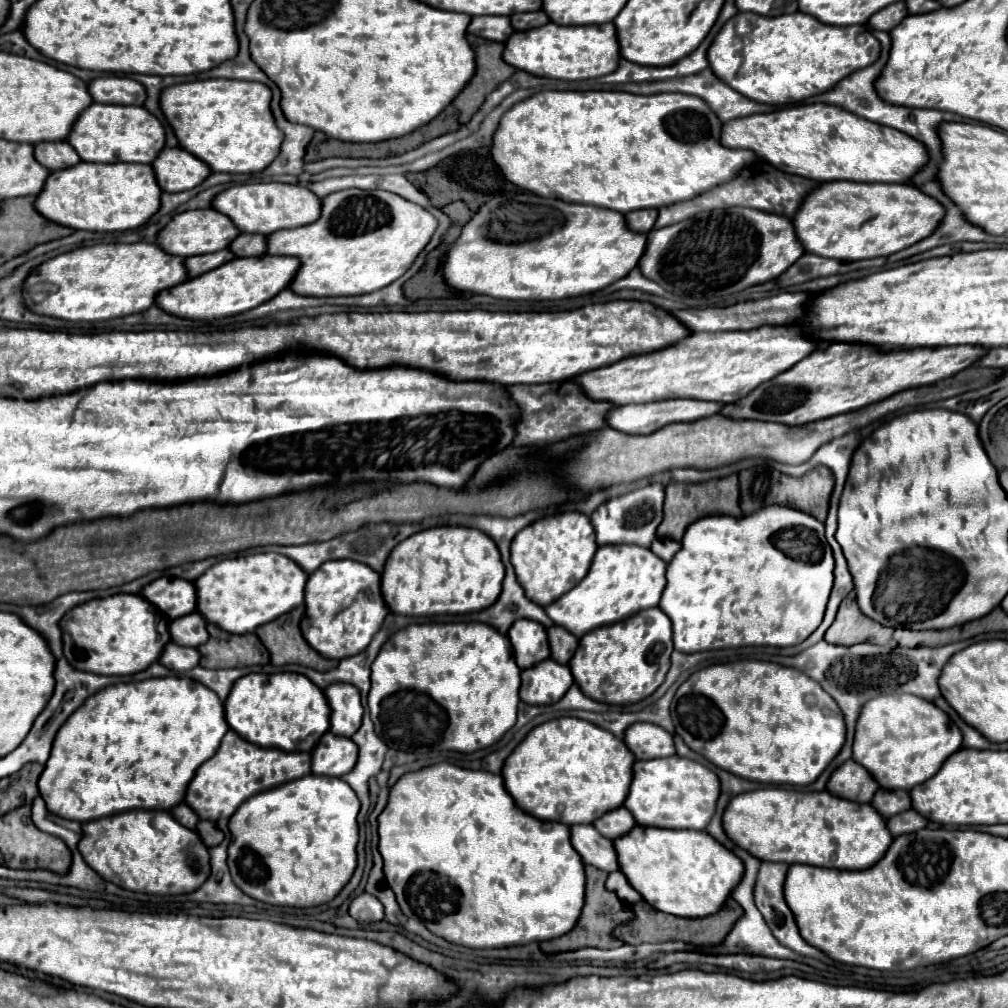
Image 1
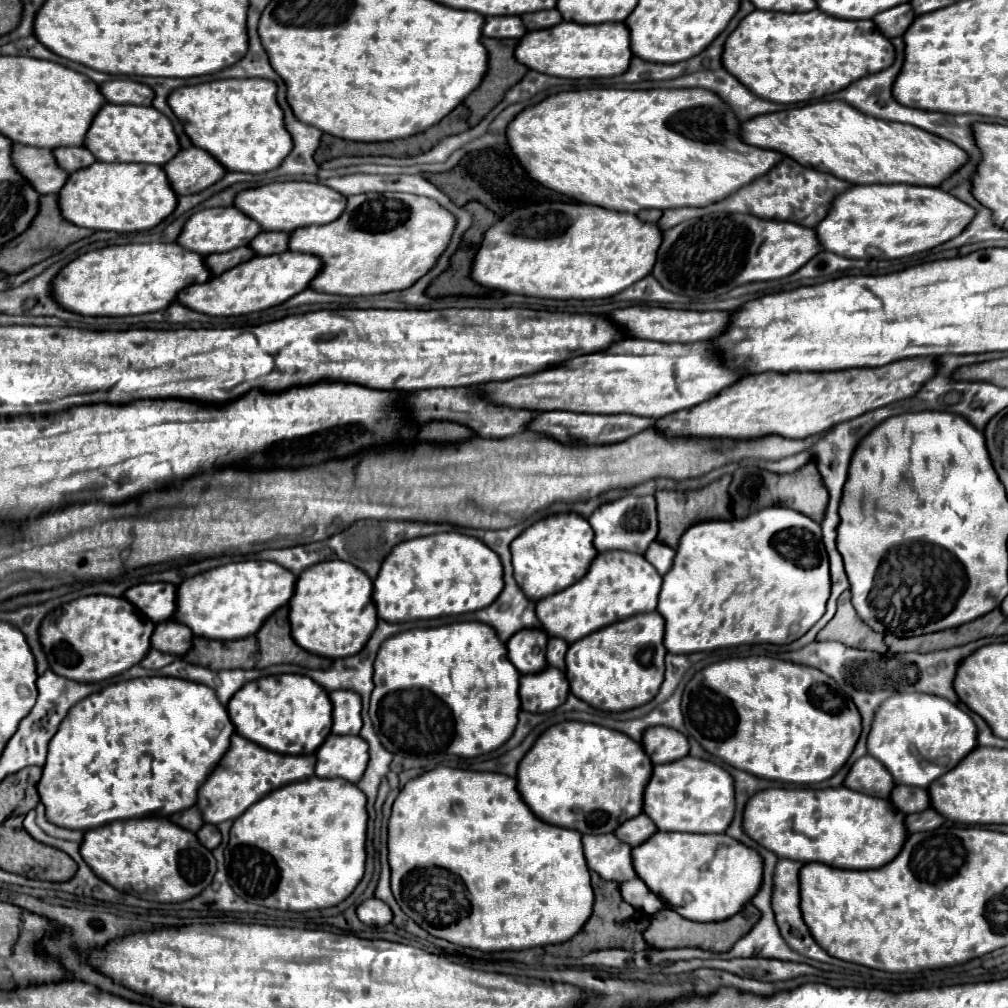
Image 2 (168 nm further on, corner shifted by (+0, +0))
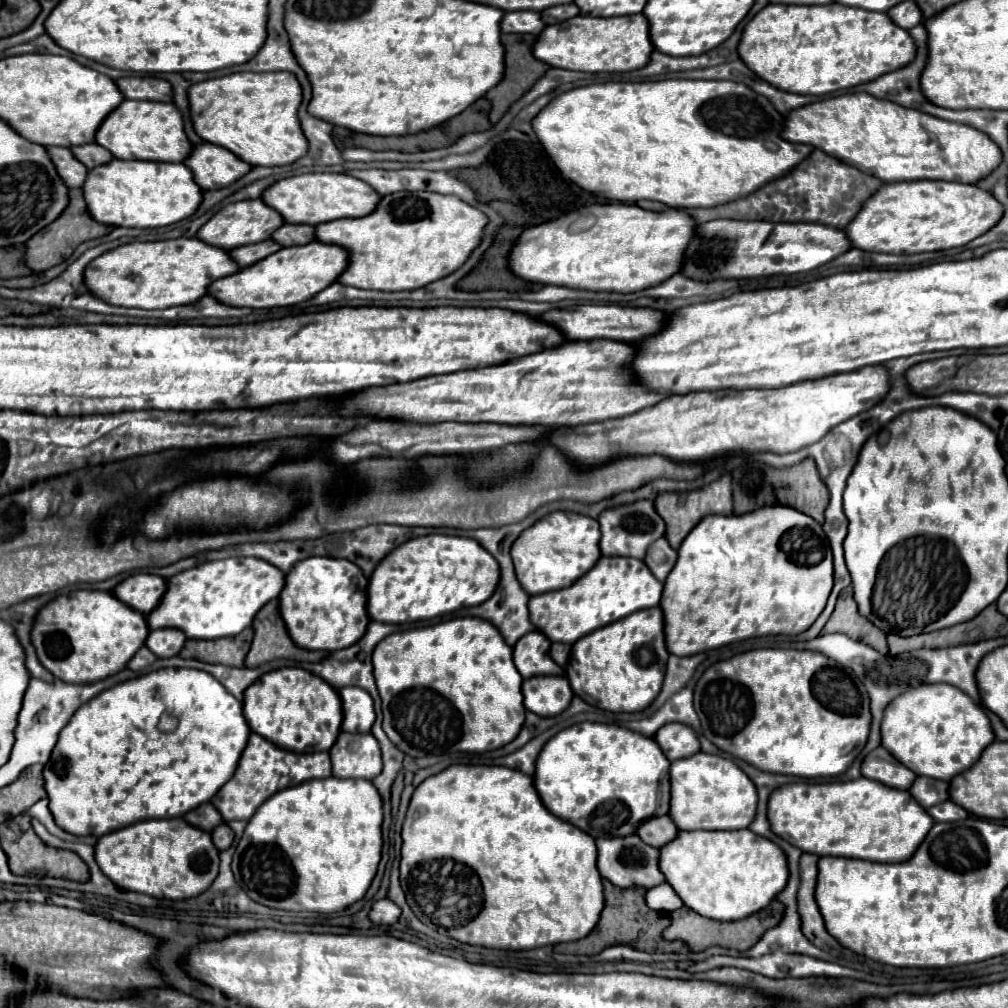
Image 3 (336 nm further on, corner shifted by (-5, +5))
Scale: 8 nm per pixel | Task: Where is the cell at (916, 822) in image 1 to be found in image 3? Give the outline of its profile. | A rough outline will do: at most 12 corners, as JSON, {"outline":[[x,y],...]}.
{"outline":[[951,800],[929,808],[927,814],[936,823],[967,818],[961,806]]}

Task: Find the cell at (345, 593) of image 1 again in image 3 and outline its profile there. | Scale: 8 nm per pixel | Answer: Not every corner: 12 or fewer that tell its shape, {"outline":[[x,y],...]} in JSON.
{"outline":[[311,556],[279,596],[307,650],[363,638],[369,580],[357,564]]}

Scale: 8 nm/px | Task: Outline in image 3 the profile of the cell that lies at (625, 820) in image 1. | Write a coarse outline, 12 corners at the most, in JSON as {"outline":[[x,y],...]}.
{"outline":[[655,816],[635,832],[645,844],[661,848],[677,834],[669,816]]}

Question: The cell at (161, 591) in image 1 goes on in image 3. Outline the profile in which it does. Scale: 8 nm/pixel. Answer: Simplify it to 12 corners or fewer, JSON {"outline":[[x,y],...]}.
{"outline":[[133,574],[113,590],[145,616],[161,604],[167,580]]}

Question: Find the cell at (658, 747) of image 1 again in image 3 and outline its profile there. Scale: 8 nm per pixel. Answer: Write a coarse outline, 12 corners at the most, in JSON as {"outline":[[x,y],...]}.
{"outline":[[665,724],[655,734],[671,762],[699,752],[685,724]]}

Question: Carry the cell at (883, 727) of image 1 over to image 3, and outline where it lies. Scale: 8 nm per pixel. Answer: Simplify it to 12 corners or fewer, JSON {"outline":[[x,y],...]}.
{"outline":[[951,684],[899,694],[881,746],[949,782],[995,740],[987,714]]}

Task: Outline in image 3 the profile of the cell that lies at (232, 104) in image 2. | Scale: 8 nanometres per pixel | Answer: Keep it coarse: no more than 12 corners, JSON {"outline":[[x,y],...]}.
{"outline":[[291,72],[187,92],[195,132],[251,166],[307,154]]}

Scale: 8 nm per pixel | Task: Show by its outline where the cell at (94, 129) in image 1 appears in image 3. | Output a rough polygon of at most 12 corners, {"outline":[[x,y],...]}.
{"outline":[[123,100],[95,142],[115,158],[183,162],[175,104]]}

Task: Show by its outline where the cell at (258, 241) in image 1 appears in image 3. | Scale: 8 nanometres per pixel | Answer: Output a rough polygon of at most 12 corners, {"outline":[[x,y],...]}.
{"outline":[[283,224],[271,238],[281,246],[309,244],[315,228]]}

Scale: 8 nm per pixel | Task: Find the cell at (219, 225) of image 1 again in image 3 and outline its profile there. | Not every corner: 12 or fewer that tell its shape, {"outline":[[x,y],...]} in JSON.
{"outline":[[263,200],[227,204],[197,238],[239,248],[283,224]]}

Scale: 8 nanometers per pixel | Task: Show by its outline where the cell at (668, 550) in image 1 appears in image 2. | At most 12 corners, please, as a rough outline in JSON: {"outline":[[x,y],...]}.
{"outline":[[660,541],[650,543],[644,557],[666,575],[674,549]]}

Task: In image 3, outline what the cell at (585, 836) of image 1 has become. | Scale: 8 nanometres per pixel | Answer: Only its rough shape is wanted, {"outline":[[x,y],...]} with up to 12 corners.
{"outline":[[639,836],[597,838],[597,868],[619,888],[665,882],[659,848]]}

